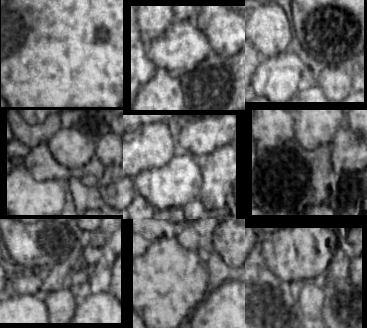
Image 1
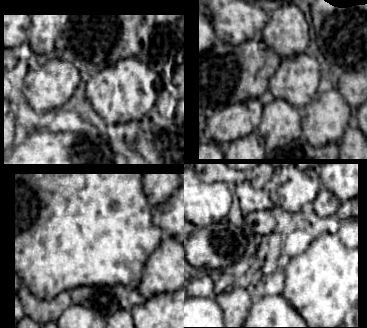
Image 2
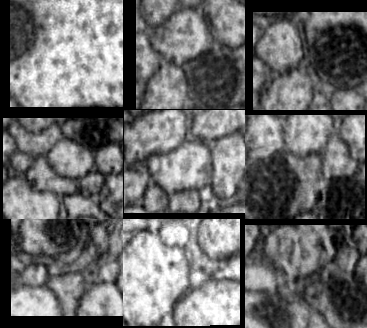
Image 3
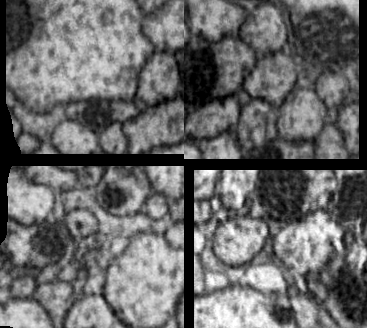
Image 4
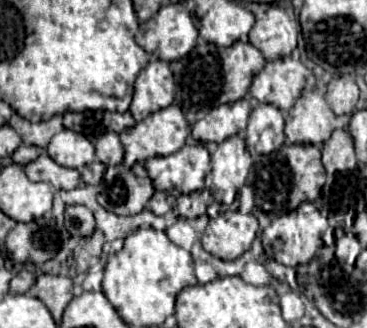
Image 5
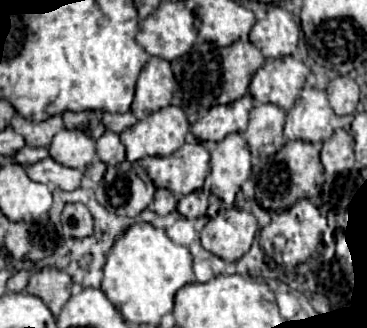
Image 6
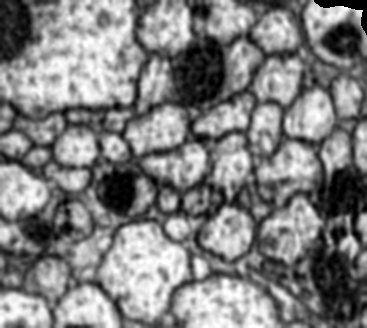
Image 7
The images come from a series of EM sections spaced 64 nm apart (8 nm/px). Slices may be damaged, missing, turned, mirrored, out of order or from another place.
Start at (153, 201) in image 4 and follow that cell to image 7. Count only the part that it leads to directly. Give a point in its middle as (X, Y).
(169, 200)

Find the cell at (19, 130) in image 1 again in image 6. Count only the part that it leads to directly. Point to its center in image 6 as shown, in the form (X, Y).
(37, 135)

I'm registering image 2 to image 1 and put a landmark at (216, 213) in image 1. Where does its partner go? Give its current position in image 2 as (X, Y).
(45, 58)

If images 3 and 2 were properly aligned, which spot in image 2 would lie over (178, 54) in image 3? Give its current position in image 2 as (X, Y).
(179, 228)

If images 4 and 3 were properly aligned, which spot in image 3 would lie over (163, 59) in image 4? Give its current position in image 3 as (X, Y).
(171, 69)

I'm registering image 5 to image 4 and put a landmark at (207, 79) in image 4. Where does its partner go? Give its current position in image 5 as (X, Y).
(216, 85)

